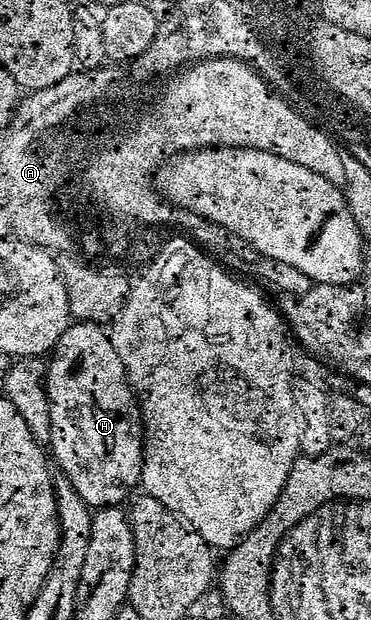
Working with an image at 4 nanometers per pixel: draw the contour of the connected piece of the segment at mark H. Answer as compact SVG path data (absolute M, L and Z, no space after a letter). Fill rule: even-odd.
M74 322L71 329L52 348L53 360L48 360L47 363L51 413L51 437L48 446L57 450L60 474L69 478L79 497L83 497L83 501L93 509L121 505L126 502L125 498L130 498L129 490L133 486L136 488L141 478L143 454L141 408L135 405L133 388L129 385L119 353L113 348L112 338L100 330L103 331L95 323Z

